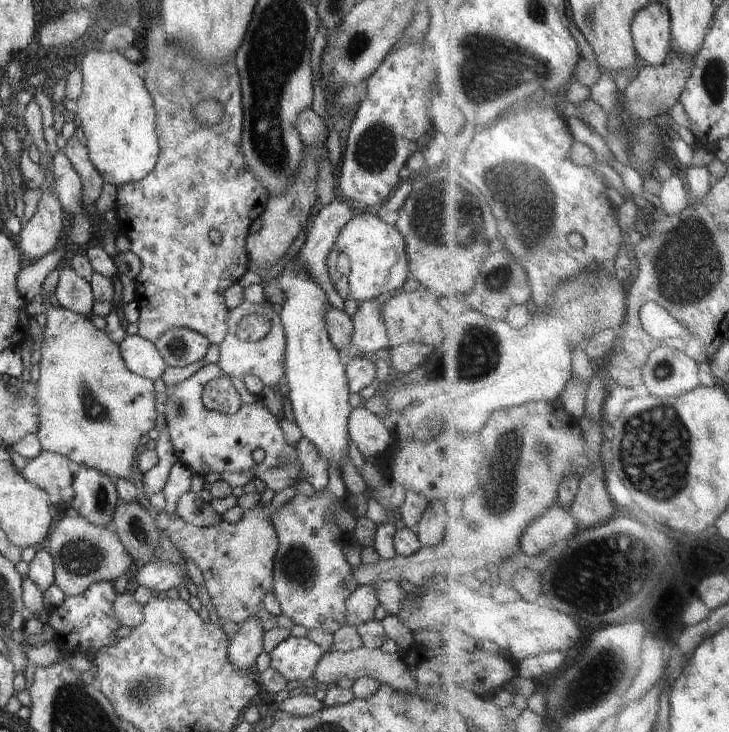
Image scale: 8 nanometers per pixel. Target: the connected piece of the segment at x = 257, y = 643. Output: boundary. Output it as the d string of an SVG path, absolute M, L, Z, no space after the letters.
M250 617L239 626L238 632L229 642L227 657L239 673L255 671L256 658L263 651L263 630L258 617Z

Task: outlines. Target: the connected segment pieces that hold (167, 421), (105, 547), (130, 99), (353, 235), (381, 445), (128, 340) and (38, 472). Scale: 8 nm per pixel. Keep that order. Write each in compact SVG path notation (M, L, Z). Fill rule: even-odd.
M214 363L203 366L180 384L167 387L164 413L160 416L160 424L168 429L178 461L190 467L194 473L204 477L212 472L243 472L256 468L256 481L264 488L282 492L287 486L295 485L299 480L301 464L296 447L285 439L278 417L264 405L261 394L250 393L239 378L233 384L240 394L241 408L233 415L223 415L218 411L210 411L202 403L202 390L213 378L224 376L221 366ZM262 448L265 452L265 463L255 465L252 452ZM286 459L287 466L281 466L280 460Z
M72 512L58 520L51 529L50 550L54 561L55 584L65 596L82 594L90 585L102 581L116 581L134 563L114 529L97 527Z
M116 49L81 51L76 57L76 66L83 76L82 94L77 100L77 114L82 122L87 147L92 164L105 182L118 188L121 184L136 183L142 180L156 166L159 155L159 140L156 130L156 111L154 101L144 85L144 79L136 71L137 63L124 57Z
M372 213L354 215L340 231L336 244L327 256L329 277L336 292L344 299L357 300L360 304L370 299L376 299L381 294L398 290L404 286L410 277L409 258L407 257L407 244L401 232L394 226L386 223Z
M365 408L351 409L348 419L350 438L360 449L365 460L382 458L391 447L393 438L383 420Z
M138 334L126 335L119 349L128 370L151 381L158 380L167 368L156 345Z
M44 449L22 469L23 477L28 482L44 490L50 486L56 486L62 490L72 488L73 473L73 465L66 457Z

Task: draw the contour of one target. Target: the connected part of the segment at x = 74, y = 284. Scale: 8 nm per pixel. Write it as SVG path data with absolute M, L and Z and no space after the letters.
M70 267L60 270L55 289L60 305L72 312L91 316L95 298L90 283L80 278Z

